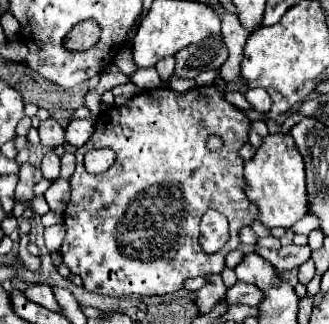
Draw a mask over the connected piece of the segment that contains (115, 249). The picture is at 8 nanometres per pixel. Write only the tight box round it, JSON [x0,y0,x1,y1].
[61,87,259,297]

